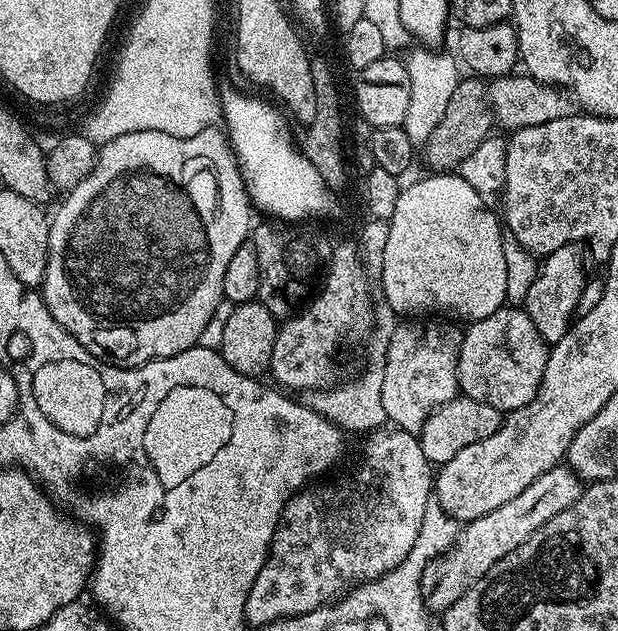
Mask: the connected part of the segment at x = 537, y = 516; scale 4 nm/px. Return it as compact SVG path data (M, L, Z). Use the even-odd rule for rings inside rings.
M562 463L551 471L543 471L543 475L539 475L539 479L531 483L531 487L525 488L520 495L515 495L515 499L503 503L503 507L495 507L495 511L487 511L487 515L468 522L458 532L453 548L440 559L426 565L421 576L421 591L426 606L433 611L451 607L451 603L455 603L455 599L459 599L471 586L479 583L479 579L483 579L483 575L487 575L487 571L491 571L491 567L495 567L495 563L503 559L503 555L515 551L515 547L519 547L519 543L539 531L539 527L547 523L547 519L555 519L559 511L567 511L567 507L571 507L571 503L581 497L582 488L581 478L568 464Z

